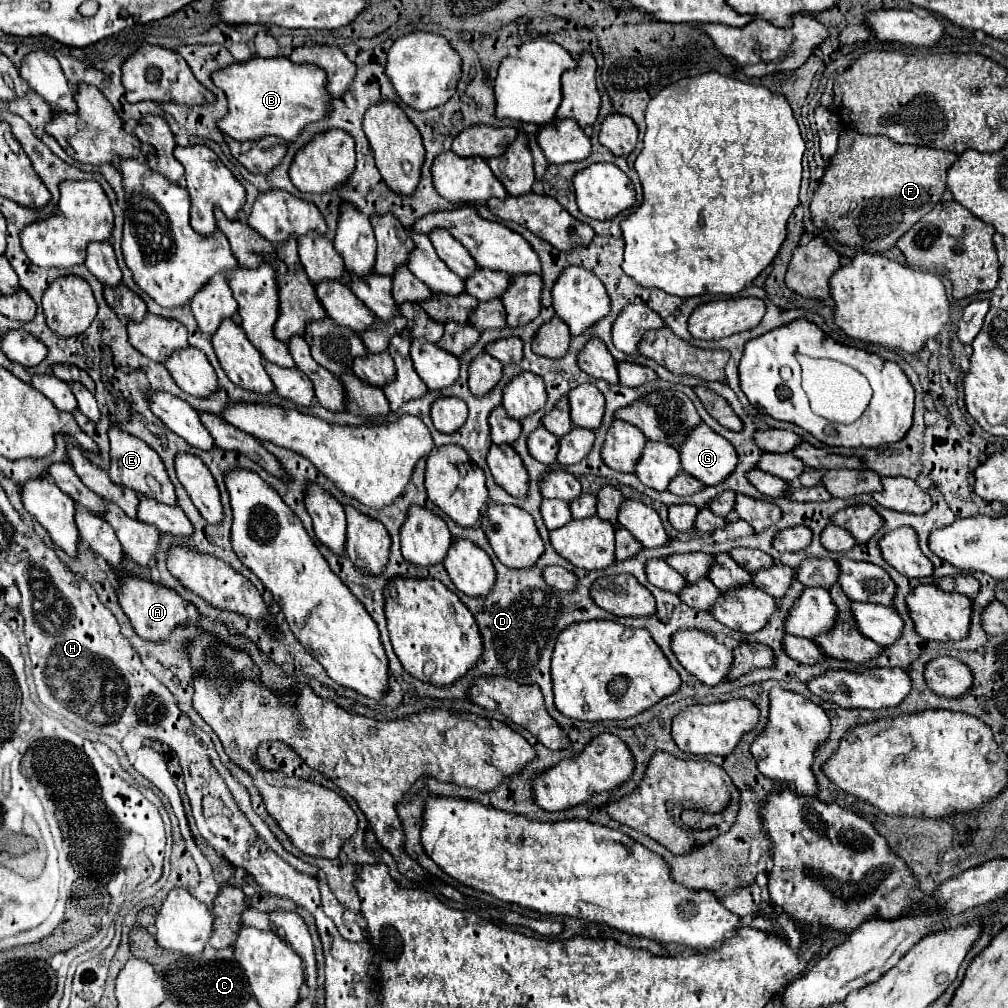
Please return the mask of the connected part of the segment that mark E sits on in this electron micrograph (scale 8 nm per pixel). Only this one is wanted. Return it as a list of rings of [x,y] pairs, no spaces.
[[[111,426],[107,436],[109,436],[109,458],[111,458],[109,478],[115,484],[129,486],[137,494],[155,498],[157,502],[163,502],[163,504],[175,504],[177,502],[173,484],[171,484],[167,472],[165,472],[165,466],[163,466],[161,458],[155,454],[155,450],[151,450],[143,440],[139,440],[131,434],[123,434],[123,430],[119,430],[117,426]]]

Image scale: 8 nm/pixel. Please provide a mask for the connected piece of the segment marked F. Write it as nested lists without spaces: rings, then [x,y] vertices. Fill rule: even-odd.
[[[843,130],[839,148],[811,198],[817,228],[831,230],[835,240],[863,252],[887,252],[895,242],[941,200],[947,170],[957,154],[909,144],[895,144],[887,136],[863,136]]]

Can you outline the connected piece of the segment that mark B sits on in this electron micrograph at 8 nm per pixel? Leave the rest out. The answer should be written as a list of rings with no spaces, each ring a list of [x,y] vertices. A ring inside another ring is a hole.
[[[251,58],[247,62],[235,62],[231,66],[225,66],[223,70],[211,74],[211,80],[217,88],[221,88],[227,96],[227,116],[223,116],[217,126],[223,134],[231,136],[233,140],[245,142],[245,140],[259,140],[263,136],[277,136],[285,142],[293,142],[299,132],[311,124],[327,116],[327,100],[331,98],[325,88],[325,74],[319,70],[319,66],[311,64],[293,64],[289,58]]]

